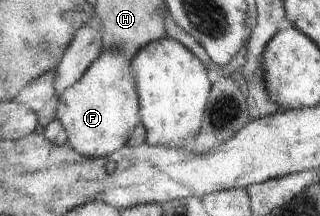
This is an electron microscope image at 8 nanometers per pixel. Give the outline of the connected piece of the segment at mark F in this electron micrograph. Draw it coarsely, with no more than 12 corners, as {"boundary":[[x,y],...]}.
{"boundary":[[106,51],[61,93],[74,150],[107,157],[143,122],[132,61]]}

